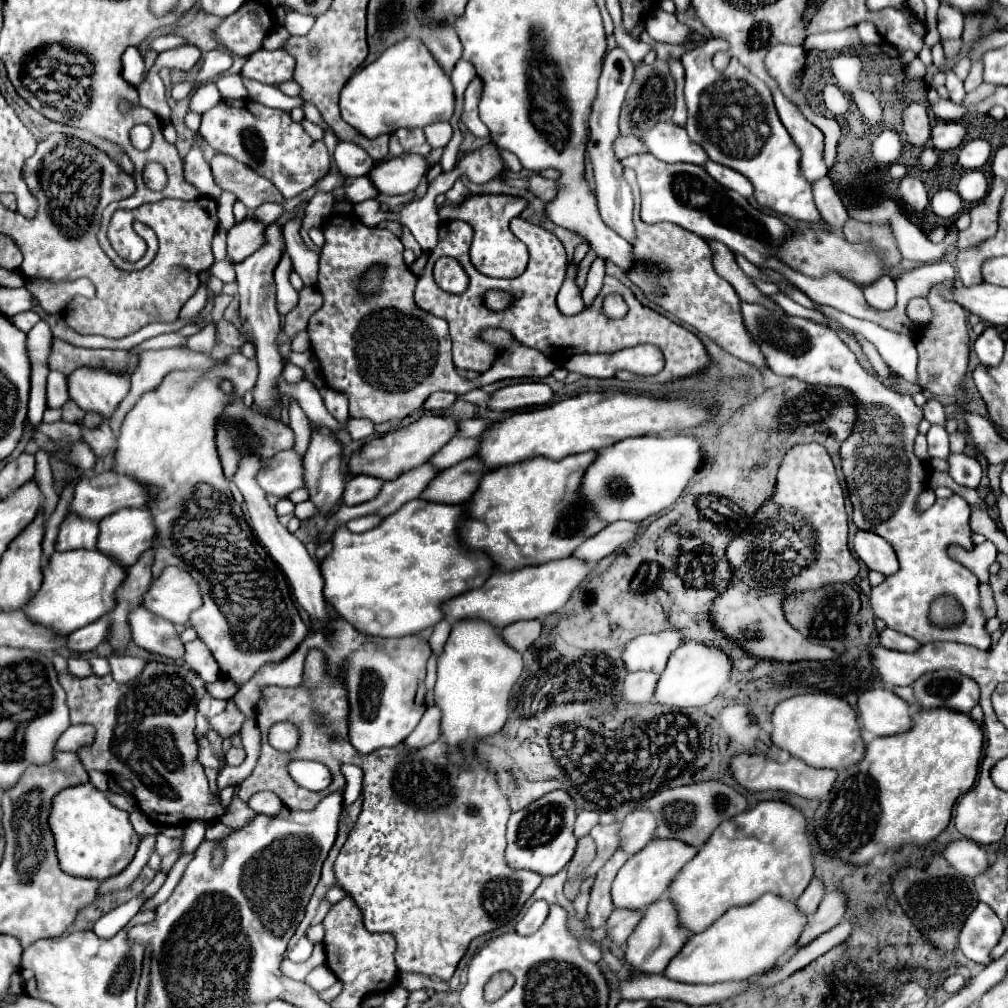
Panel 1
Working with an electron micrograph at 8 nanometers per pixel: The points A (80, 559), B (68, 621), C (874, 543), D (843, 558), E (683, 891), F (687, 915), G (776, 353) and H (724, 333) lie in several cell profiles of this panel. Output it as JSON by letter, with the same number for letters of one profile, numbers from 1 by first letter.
{"A":1,"B":1,"C":2,"D":3,"E":4,"F":4,"G":5,"H":6}

